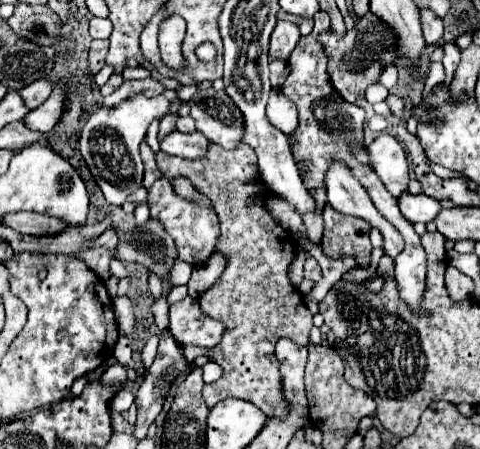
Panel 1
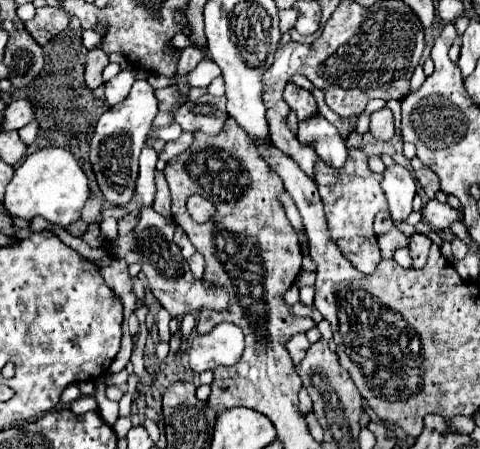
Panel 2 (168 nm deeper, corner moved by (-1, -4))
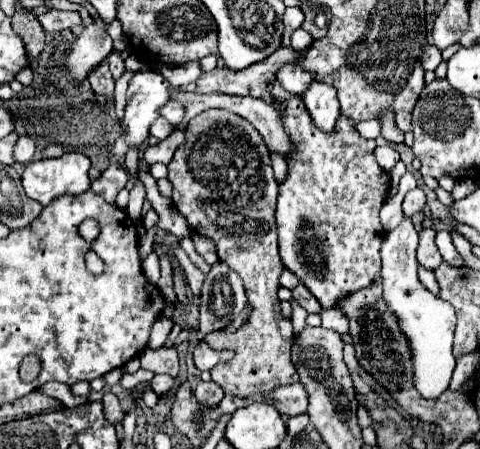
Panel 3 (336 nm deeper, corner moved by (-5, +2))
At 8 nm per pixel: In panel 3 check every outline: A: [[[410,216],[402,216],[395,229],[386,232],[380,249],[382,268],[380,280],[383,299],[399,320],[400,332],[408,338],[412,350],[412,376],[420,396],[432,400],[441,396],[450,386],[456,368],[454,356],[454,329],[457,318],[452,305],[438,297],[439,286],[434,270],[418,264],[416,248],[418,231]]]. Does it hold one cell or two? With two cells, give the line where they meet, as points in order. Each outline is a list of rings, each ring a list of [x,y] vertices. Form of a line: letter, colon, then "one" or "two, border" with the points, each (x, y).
A: two, border (418, 264), (416, 270), (418, 280), (436, 295)

